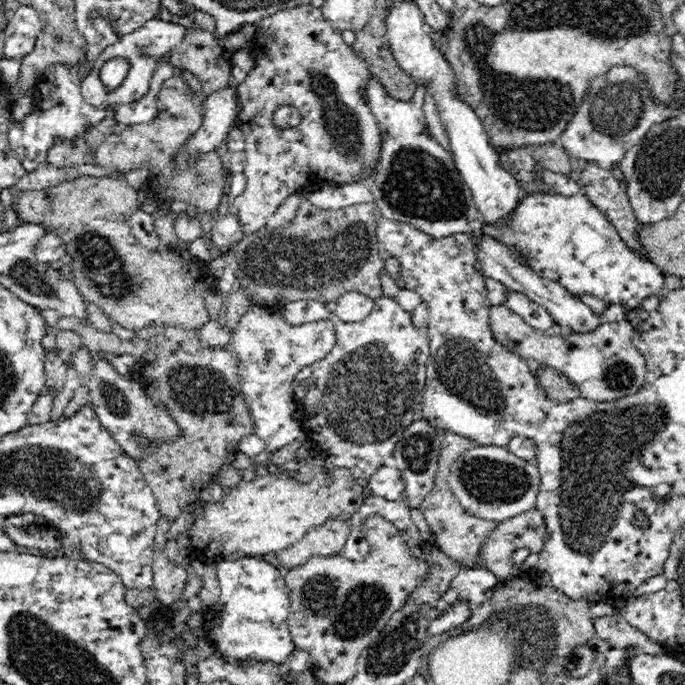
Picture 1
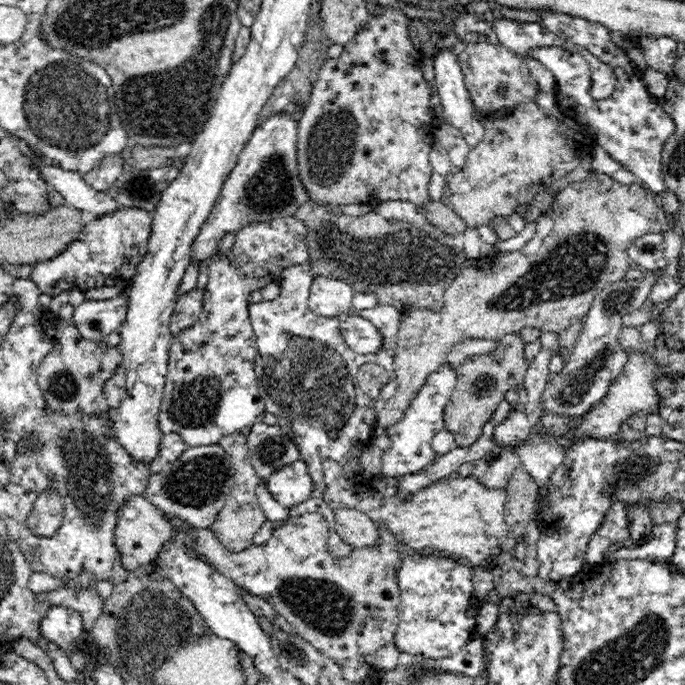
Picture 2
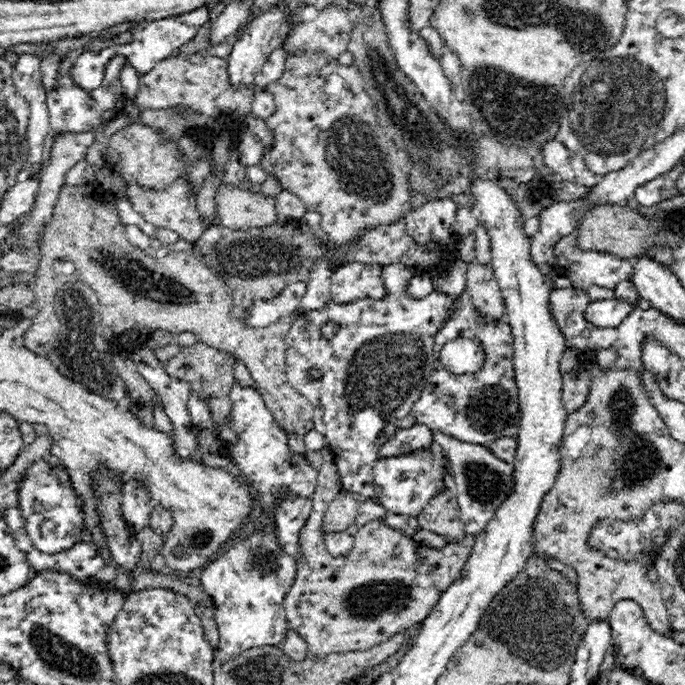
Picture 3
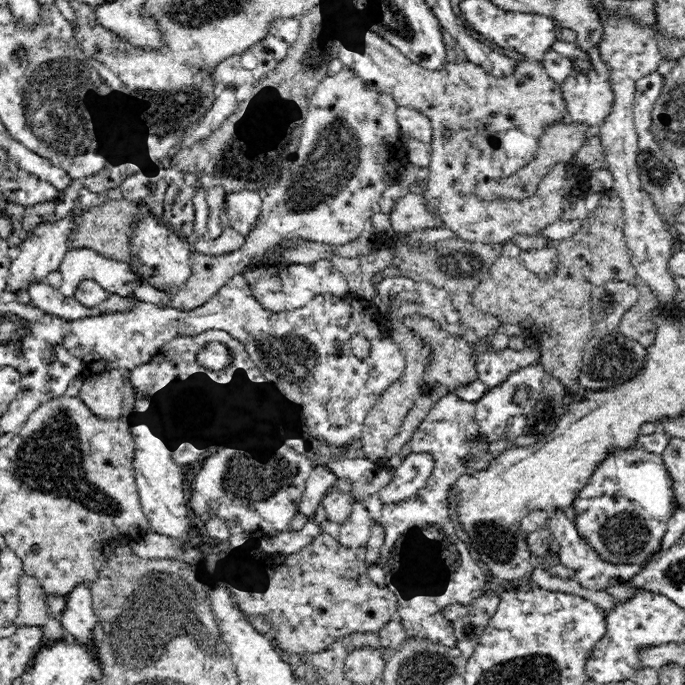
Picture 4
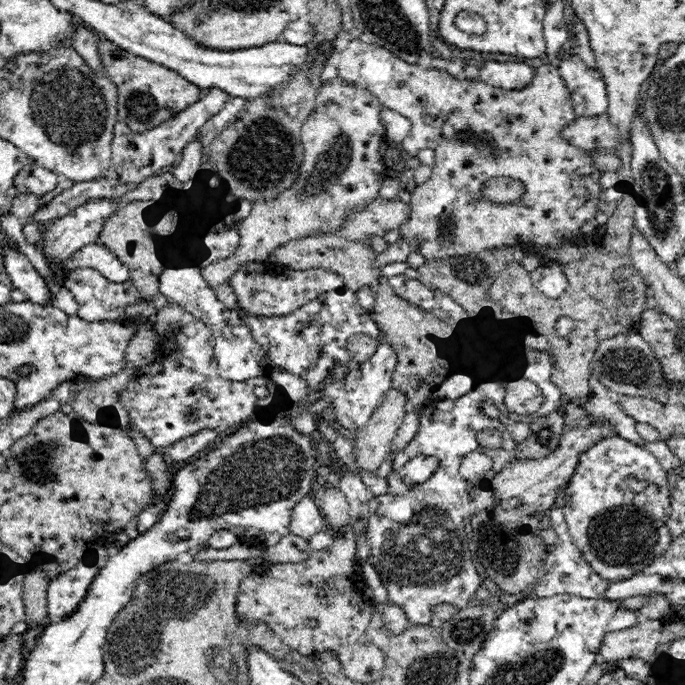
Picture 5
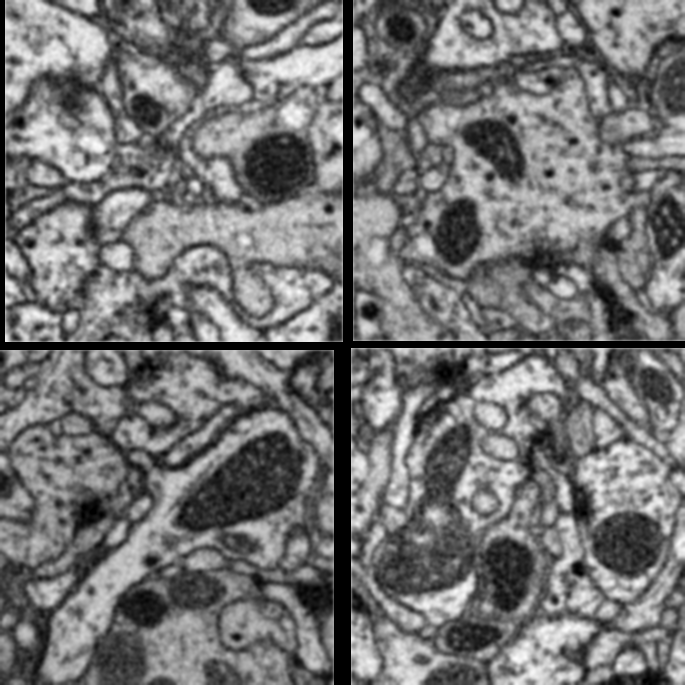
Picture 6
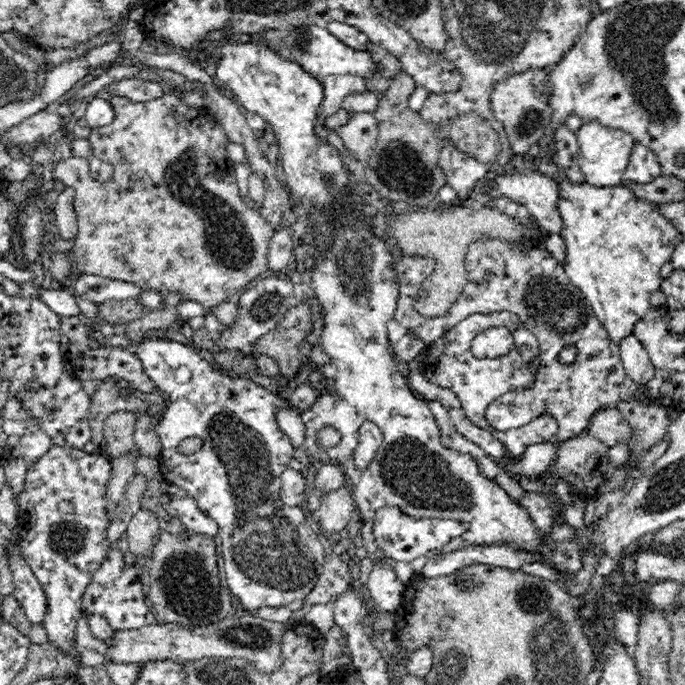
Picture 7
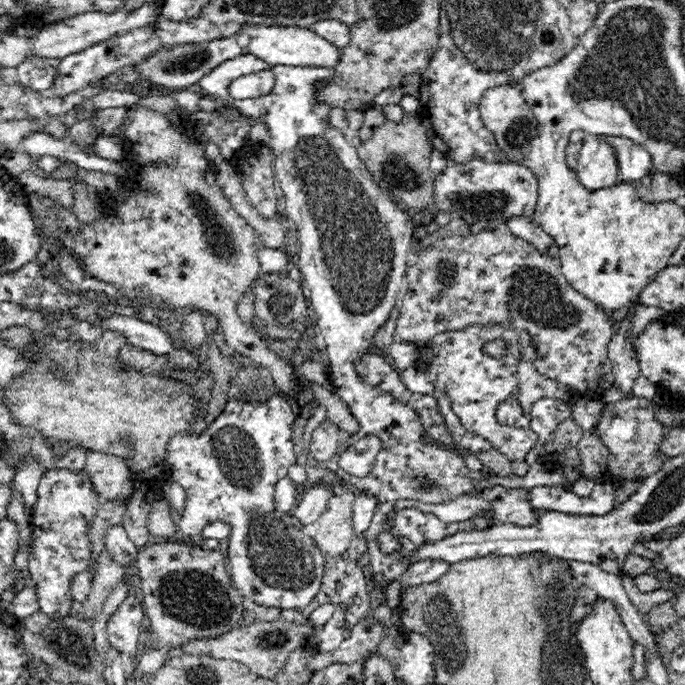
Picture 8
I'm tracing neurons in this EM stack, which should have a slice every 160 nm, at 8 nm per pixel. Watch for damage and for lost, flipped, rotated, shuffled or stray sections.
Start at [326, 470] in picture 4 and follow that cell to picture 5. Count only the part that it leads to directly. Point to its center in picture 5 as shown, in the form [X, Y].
[307, 520]

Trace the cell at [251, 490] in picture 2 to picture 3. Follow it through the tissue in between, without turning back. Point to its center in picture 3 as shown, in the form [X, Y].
[439, 515]

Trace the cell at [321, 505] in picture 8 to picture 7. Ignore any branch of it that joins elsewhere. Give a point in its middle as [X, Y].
[329, 477]

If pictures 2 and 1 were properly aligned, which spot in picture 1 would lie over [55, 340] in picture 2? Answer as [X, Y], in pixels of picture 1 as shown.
[629, 340]

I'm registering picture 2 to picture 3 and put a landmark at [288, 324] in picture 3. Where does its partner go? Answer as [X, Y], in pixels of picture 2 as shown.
[396, 324]

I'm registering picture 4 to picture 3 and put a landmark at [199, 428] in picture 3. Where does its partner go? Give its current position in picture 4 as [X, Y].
[485, 428]

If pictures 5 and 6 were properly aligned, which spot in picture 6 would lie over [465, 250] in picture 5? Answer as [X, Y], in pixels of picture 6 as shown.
[475, 248]

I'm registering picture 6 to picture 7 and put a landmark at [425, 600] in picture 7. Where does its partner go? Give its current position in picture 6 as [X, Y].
[250, 607]

